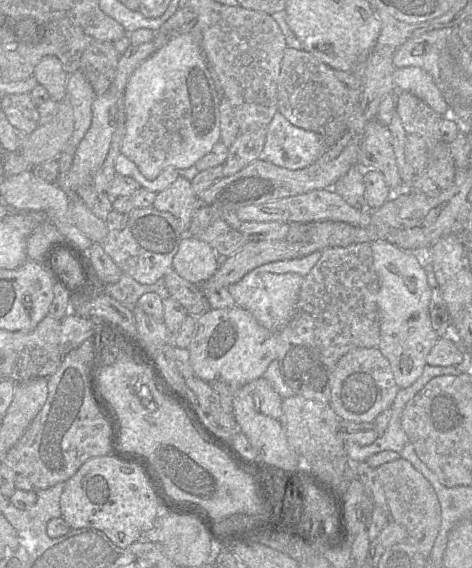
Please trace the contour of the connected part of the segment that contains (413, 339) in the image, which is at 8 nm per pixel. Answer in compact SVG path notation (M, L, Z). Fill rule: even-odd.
M377 240L371 243L373 266L379 281L377 306L380 340L377 348L388 360L400 389L411 386L422 374L426 358L440 336L433 329L428 313L432 289L424 268L412 251Z

